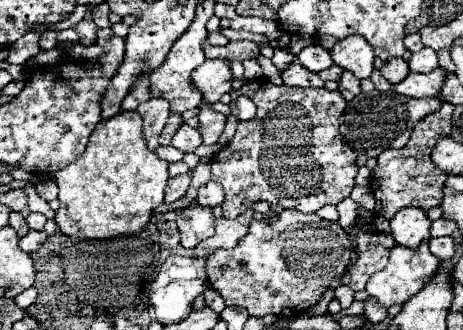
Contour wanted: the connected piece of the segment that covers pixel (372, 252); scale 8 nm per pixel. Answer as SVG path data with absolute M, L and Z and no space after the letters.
M358 231L356 243L358 243L358 261L348 269L348 275L350 275L350 287L354 291L362 291L370 275L386 267L388 253L396 243L390 235L378 231L374 233Z

